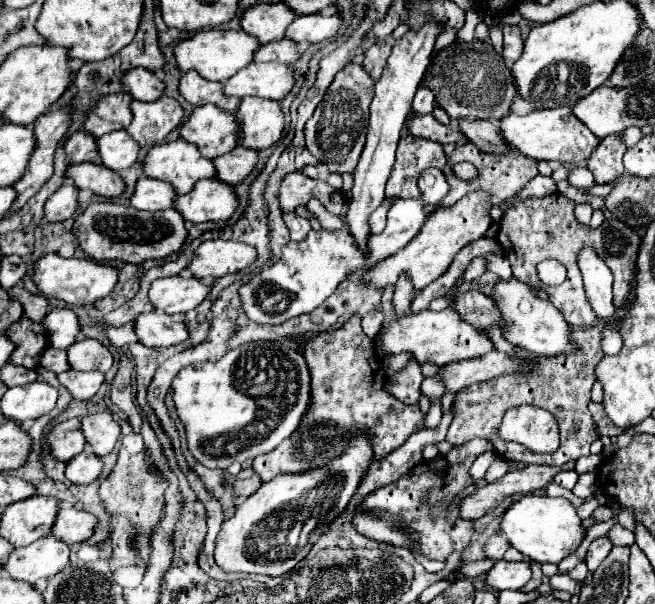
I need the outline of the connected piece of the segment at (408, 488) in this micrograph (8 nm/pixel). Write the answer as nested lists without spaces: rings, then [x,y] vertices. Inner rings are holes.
[[[486,438],[470,440],[462,446],[454,446],[446,454],[438,454],[430,462],[414,466],[398,482],[374,490],[356,506],[352,518],[354,530],[370,540],[408,548],[428,560],[446,562],[452,552],[462,552],[472,540],[474,524],[472,520],[464,520],[458,516],[458,500],[462,498],[466,488],[474,484],[470,476],[472,462],[486,450],[494,450],[492,442],[488,442]],[[436,504],[440,504],[444,510],[438,516],[430,516],[430,510]]]

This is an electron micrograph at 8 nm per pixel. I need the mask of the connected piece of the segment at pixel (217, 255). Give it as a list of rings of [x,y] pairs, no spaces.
[[[210,240],[200,244],[188,270],[192,270],[196,278],[212,280],[244,270],[252,266],[256,258],[258,252],[250,244],[234,242],[234,240]]]

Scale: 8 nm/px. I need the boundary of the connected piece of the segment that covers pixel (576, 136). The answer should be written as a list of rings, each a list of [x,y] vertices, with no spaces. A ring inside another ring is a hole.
[[[568,106],[552,108],[552,110],[536,110],[526,116],[508,114],[502,118],[502,136],[504,140],[518,148],[518,152],[534,158],[534,160],[554,160],[562,164],[586,164],[592,152],[598,148],[600,138],[596,138],[574,114]]]

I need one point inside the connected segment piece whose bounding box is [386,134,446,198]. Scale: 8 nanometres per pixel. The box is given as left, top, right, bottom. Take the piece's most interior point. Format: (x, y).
(414, 154)

